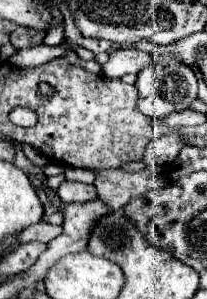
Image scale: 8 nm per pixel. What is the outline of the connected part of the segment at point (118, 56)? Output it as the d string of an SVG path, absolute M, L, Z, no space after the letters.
M137 48L133 50L115 50L107 64L103 64L103 74L107 78L123 78L129 72L139 72L145 68L145 64L149 64L151 54L141 52Z

